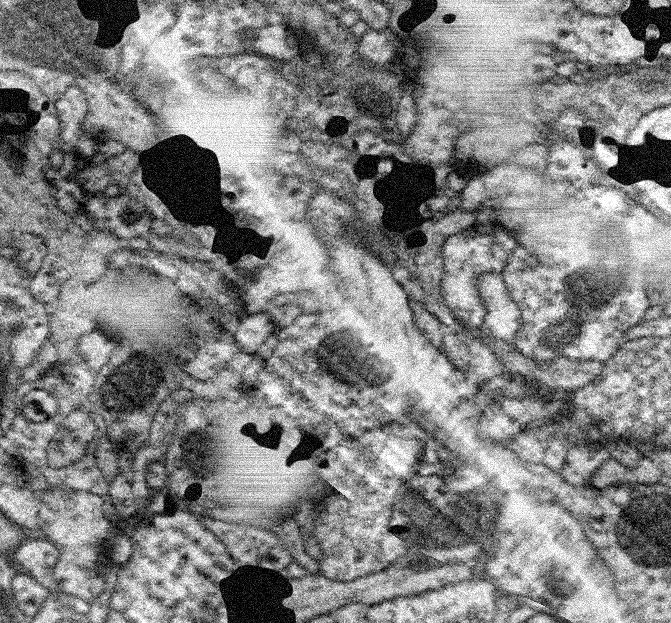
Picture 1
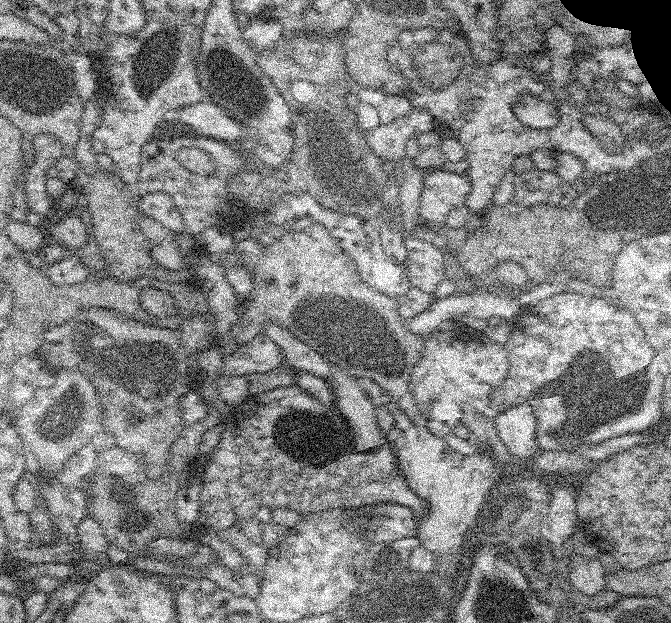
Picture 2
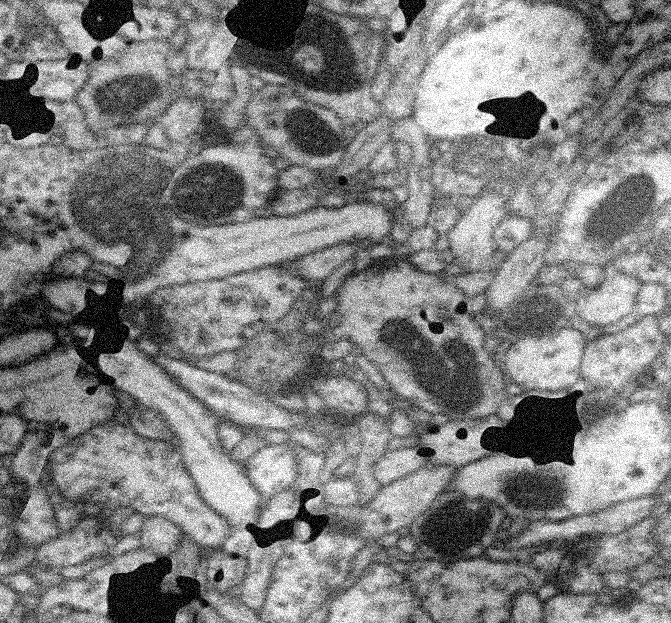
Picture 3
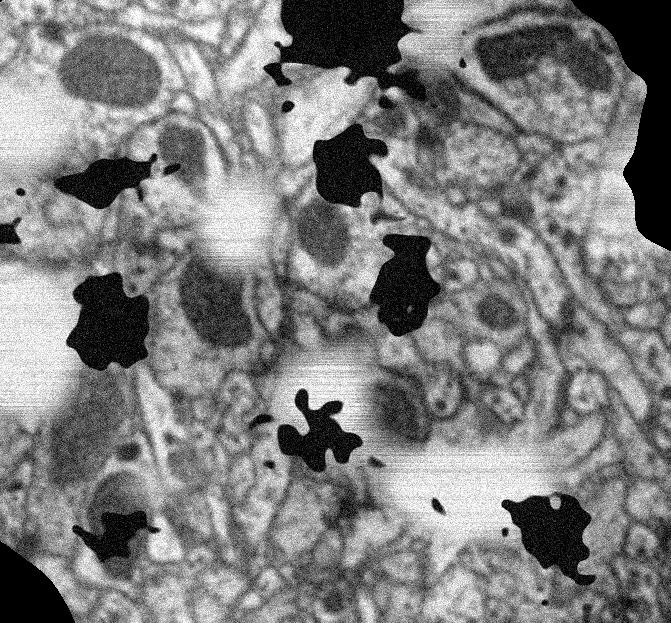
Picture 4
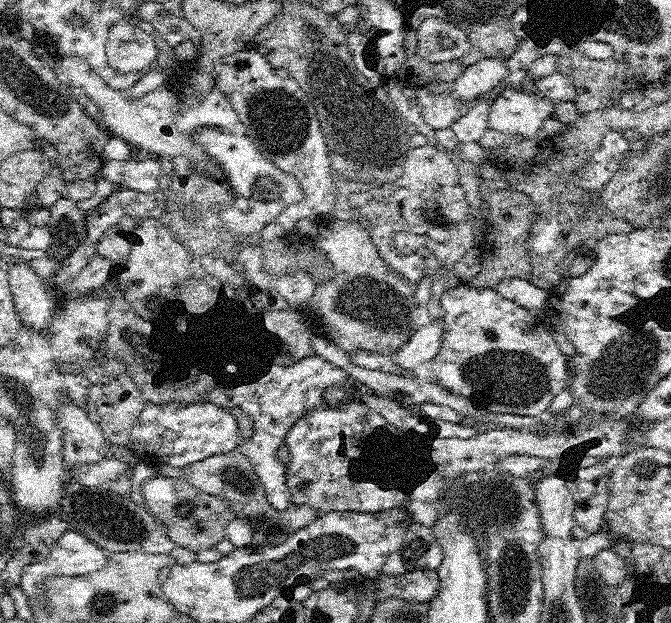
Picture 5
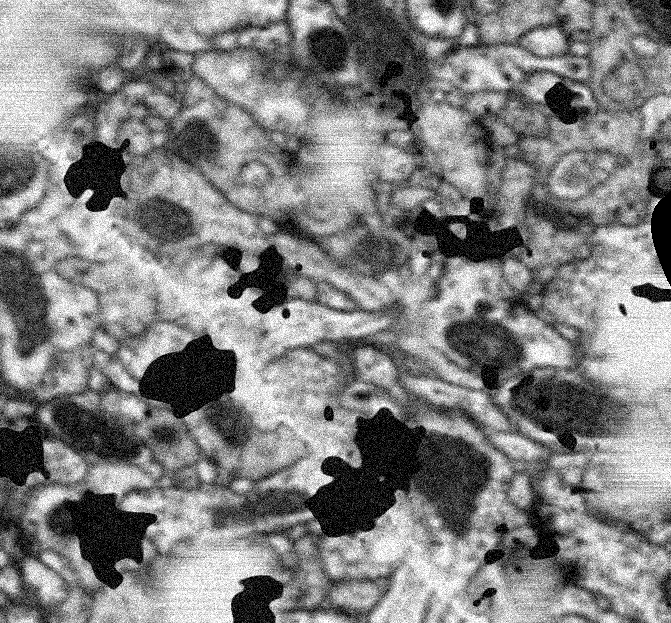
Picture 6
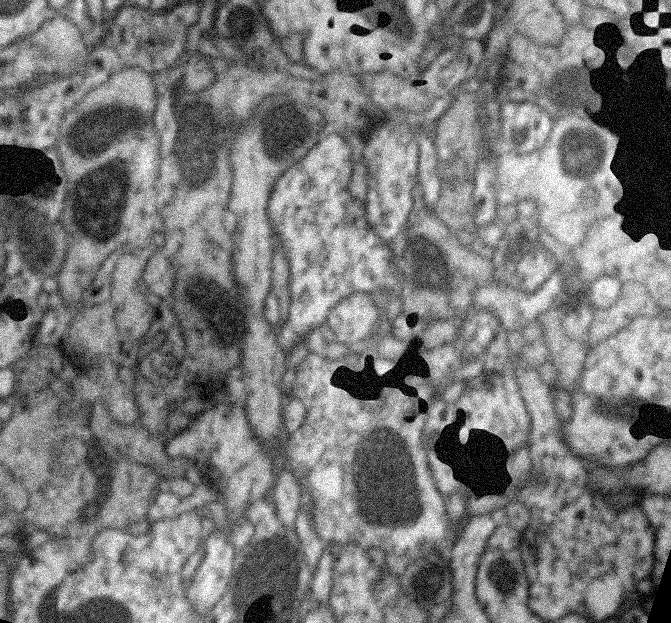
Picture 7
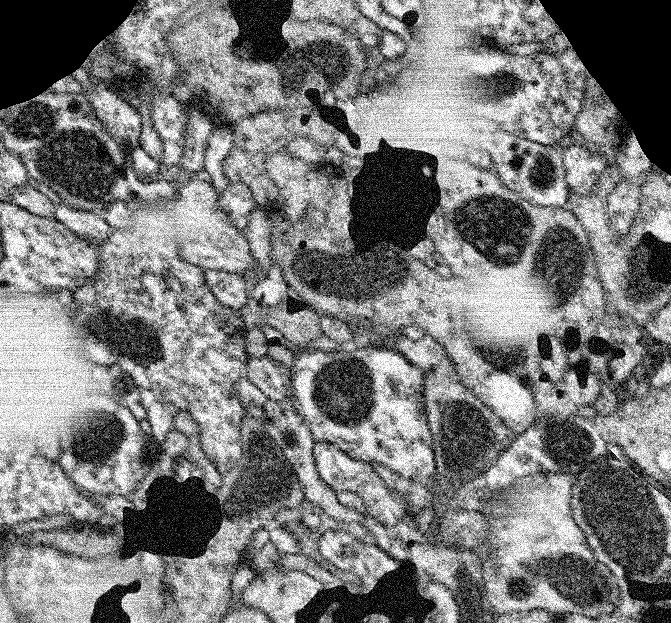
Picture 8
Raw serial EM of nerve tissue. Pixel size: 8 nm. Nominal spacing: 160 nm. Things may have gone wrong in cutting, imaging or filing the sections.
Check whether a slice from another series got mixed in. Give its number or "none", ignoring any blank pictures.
3

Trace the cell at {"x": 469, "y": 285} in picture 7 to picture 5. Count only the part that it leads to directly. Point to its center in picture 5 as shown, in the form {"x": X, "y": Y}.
{"x": 229, "y": 475}

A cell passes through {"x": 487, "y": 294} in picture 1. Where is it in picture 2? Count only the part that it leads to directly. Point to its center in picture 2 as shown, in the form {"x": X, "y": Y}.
{"x": 517, "y": 426}

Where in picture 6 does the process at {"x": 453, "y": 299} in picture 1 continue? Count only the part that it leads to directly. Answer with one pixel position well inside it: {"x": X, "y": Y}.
{"x": 477, "y": 321}

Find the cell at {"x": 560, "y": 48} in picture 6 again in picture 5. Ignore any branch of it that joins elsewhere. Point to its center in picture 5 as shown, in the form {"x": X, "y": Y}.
{"x": 486, "y": 74}

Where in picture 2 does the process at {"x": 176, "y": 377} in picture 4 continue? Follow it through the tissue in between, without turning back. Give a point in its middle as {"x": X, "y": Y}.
{"x": 306, "y": 284}

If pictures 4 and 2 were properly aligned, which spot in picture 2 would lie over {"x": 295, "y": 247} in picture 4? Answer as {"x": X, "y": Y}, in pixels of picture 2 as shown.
{"x": 323, "y": 413}

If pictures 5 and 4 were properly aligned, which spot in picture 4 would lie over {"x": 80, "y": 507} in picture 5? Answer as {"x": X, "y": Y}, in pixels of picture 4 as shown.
{"x": 549, "y": 411}

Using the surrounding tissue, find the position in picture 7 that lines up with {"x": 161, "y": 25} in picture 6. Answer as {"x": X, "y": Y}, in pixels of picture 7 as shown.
{"x": 102, "y": 12}

